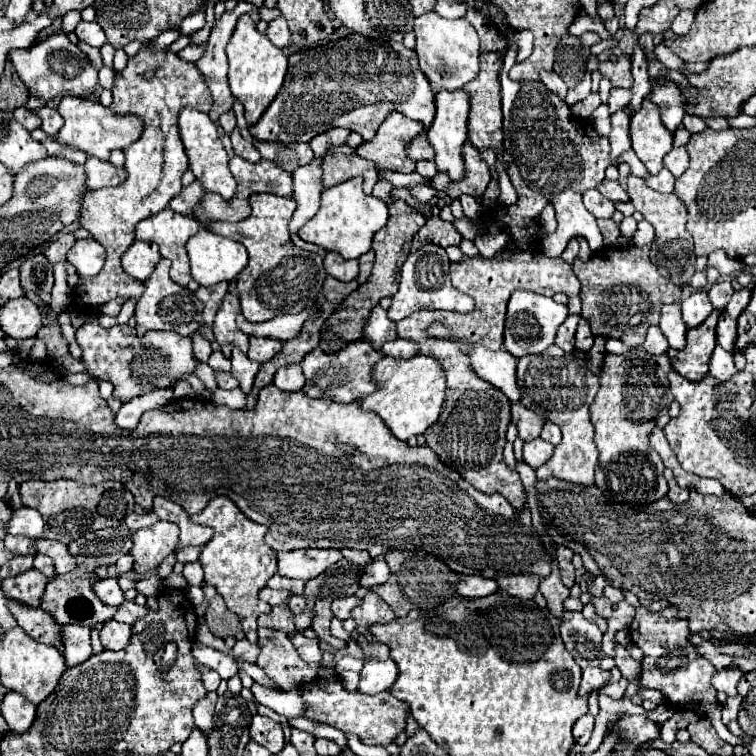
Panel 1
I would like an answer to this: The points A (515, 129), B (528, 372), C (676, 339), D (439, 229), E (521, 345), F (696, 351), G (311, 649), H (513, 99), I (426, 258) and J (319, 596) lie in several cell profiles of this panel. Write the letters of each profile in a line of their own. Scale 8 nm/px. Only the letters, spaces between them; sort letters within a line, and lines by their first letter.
A H
B
C
D
E
F
G
I
J

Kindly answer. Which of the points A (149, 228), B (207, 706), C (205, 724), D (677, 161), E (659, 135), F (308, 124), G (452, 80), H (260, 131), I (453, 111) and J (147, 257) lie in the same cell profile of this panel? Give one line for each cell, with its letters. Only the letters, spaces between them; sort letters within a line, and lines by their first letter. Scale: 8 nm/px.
A
B C
D
E
F H
G
I
J

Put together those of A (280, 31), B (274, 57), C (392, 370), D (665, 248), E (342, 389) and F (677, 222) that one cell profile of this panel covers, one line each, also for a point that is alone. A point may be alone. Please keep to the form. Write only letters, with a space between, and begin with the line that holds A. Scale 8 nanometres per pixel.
A
B
C
D F
E

